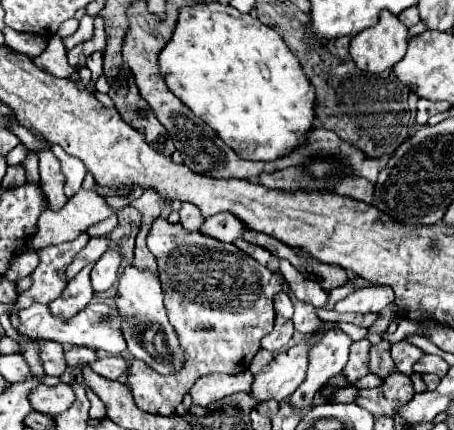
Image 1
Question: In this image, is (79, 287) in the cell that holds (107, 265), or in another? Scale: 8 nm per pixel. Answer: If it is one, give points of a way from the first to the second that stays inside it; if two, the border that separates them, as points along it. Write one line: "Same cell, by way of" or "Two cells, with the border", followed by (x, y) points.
Two cells, with the border (94, 264), (93, 270), (90, 274), (90, 282), (94, 293)

